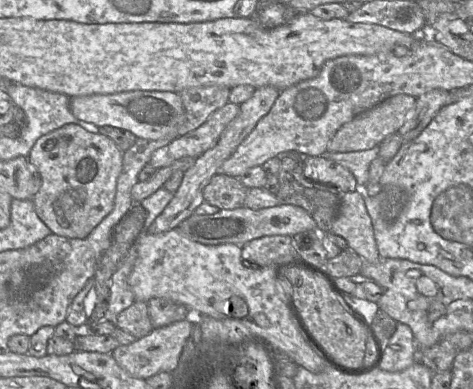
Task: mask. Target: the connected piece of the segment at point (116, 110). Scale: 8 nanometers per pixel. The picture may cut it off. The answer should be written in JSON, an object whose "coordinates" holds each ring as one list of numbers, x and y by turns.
{"coordinates":[[128,91,115,94,93,94,70,97,73,115,98,127,113,126,148,140,175,139,185,110,178,93,168,91]]}

